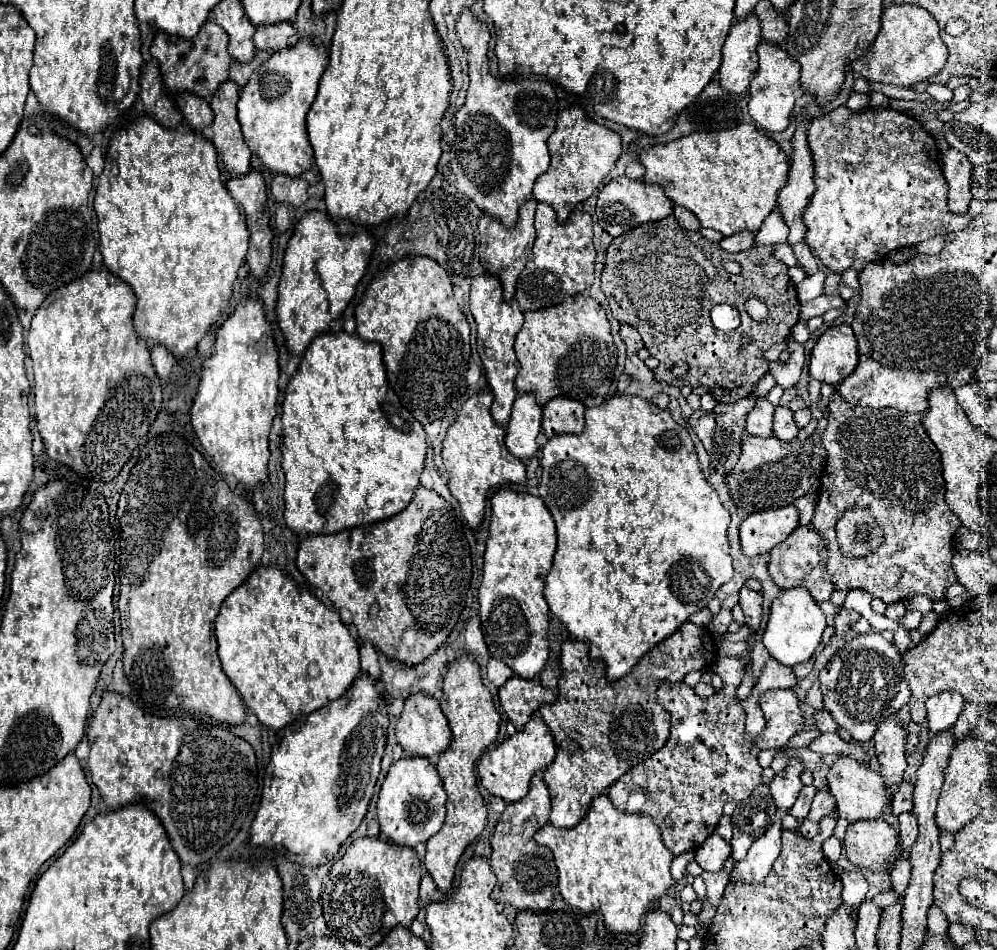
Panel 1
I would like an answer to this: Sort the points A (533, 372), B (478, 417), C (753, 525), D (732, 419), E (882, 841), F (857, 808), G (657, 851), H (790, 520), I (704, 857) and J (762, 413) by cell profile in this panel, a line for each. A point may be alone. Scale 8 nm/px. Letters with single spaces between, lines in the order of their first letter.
A
B
C H
D
E
F
G
I
J

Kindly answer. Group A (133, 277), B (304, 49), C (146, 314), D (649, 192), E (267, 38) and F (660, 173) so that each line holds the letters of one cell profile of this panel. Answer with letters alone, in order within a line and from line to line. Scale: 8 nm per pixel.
A C
B
D
E
F

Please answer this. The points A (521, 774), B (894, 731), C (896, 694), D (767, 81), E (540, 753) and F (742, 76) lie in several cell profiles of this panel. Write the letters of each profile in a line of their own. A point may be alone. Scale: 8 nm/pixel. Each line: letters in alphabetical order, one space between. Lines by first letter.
A E
B
C
D
F

